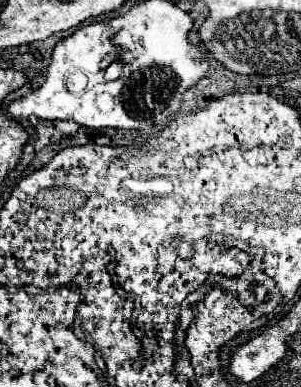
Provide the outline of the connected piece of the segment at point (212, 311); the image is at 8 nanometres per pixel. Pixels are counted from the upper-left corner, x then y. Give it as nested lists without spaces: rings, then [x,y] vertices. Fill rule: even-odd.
[[[216,283],[211,284],[208,286],[203,307],[199,305],[197,319],[186,330],[186,340],[181,346],[180,353],[186,349],[190,354],[190,360],[191,357],[219,357],[219,351],[227,341],[232,340],[240,333],[259,329],[263,323],[265,323],[265,319],[263,321],[255,319],[249,309],[239,305],[235,293],[229,293],[229,290],[220,290]]]

